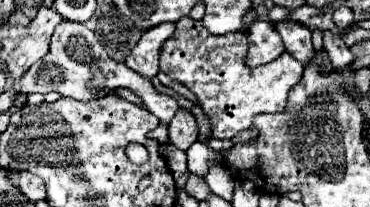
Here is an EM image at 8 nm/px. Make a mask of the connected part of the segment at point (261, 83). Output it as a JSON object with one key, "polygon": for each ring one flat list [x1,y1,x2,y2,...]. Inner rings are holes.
{"polygon":[[188,16,176,22,174,34,162,46,160,70,196,94,204,106,204,114,210,118,214,138,230,140,238,132,250,128,256,114,282,112,288,102,288,92,302,78,304,66,300,66,300,62,296,62,288,52,258,68,248,68,244,64,246,52,246,34,214,36,202,26,202,22]]}

